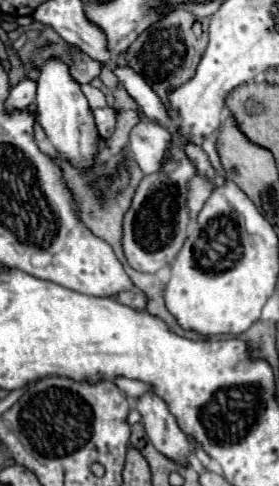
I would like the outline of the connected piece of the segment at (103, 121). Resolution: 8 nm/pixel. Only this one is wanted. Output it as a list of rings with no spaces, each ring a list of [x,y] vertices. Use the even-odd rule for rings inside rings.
[[[103,107],[103,109],[93,109],[95,119],[97,119],[97,127],[103,139],[109,137],[109,133],[113,131],[113,127],[109,127],[109,121],[115,121],[115,111],[111,107]]]

